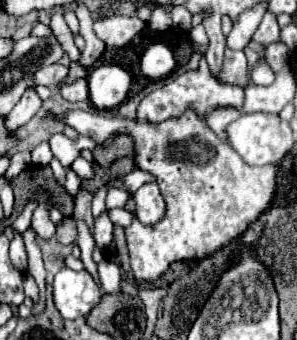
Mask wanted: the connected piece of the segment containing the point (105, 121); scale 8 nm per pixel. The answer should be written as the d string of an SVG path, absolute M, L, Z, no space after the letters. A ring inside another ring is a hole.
M70 110L62 112L60 116L48 114L50 118L62 120L66 126L74 128L80 136L90 136L98 142L106 140L112 134L130 134L136 142L136 168L148 170L156 176L156 182L160 186L160 192L166 200L166 218L158 222L156 226L144 226L138 220L134 220L124 232L128 240L130 250L130 264L132 274L138 280L156 280L160 278L170 264L184 262L184 260L202 260L208 254L212 254L216 248L228 244L236 236L240 236L258 216L268 208L274 186L276 186L276 166L250 166L244 164L242 158L236 154L236 150L228 144L222 144L218 136L194 114L186 112L178 120L166 120L158 126L154 124L136 124L132 118L104 118L100 112L84 112L84 110Z

